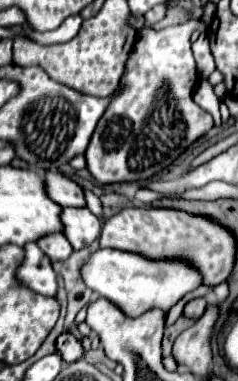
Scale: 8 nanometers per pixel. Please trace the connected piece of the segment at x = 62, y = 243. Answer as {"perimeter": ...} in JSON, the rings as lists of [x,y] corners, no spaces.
{"perimeter":[[[62,232],[60,234],[48,234],[48,236],[40,238],[38,246],[50,260],[66,260],[74,252],[70,242],[64,238]]]}

